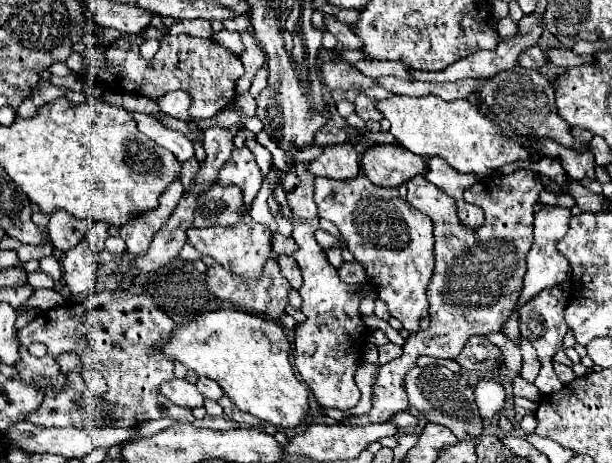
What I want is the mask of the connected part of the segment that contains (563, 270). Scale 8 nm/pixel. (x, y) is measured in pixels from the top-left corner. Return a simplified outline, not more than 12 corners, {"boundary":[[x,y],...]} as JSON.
{"boundary":[[542,206],[534,214],[518,308],[540,290],[570,280],[556,244],[568,232],[570,210]]}

